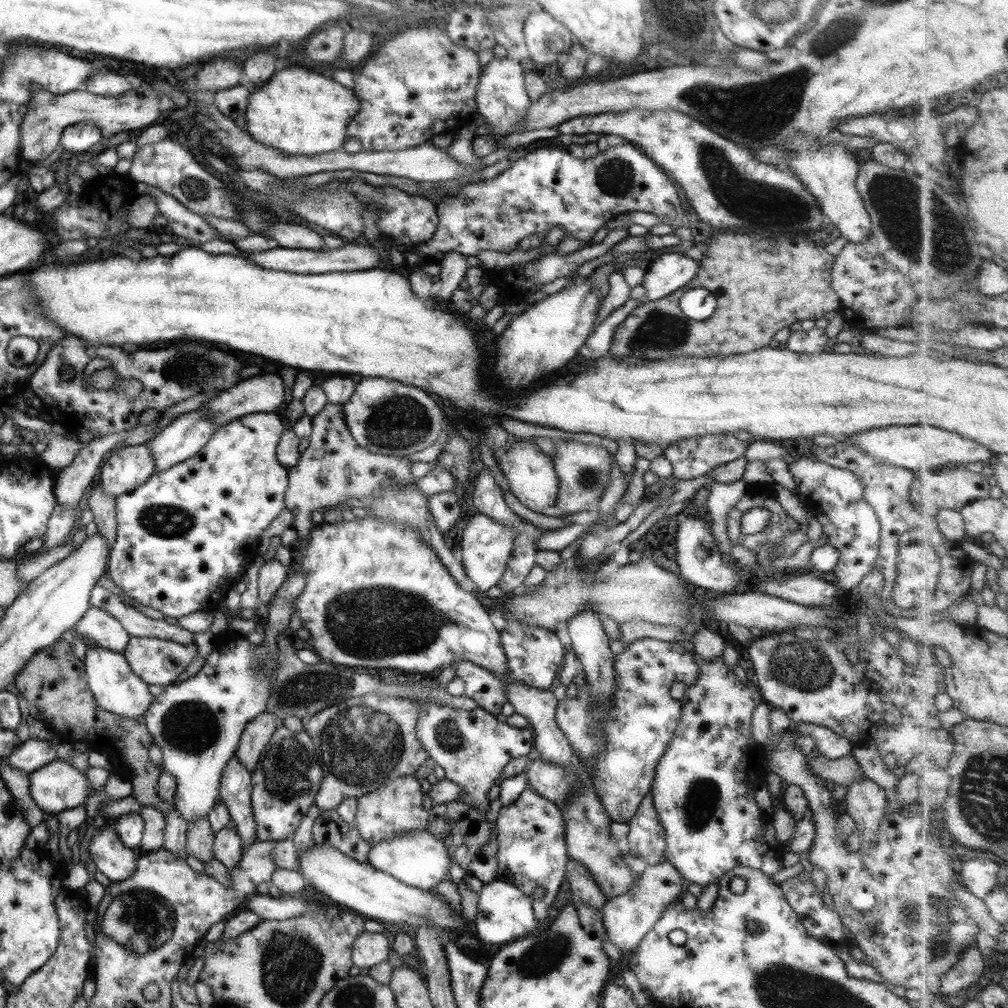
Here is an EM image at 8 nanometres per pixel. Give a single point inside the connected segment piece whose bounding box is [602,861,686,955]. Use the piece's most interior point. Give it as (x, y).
(628, 917)

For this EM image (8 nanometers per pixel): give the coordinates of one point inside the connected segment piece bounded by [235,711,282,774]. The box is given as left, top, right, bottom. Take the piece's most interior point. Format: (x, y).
(258, 732)

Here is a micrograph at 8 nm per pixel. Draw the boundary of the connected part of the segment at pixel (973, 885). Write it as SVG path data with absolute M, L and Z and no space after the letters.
M994 853L970 859L960 865L962 883L976 896L986 900L1000 880L1000 864L994 860Z

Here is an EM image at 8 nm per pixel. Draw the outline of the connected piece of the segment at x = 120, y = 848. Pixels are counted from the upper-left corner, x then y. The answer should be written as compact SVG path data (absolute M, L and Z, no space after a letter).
M106 825L92 837L88 851L88 858L96 864L96 869L111 882L122 882L132 876L139 855L136 849L126 847L116 831Z

